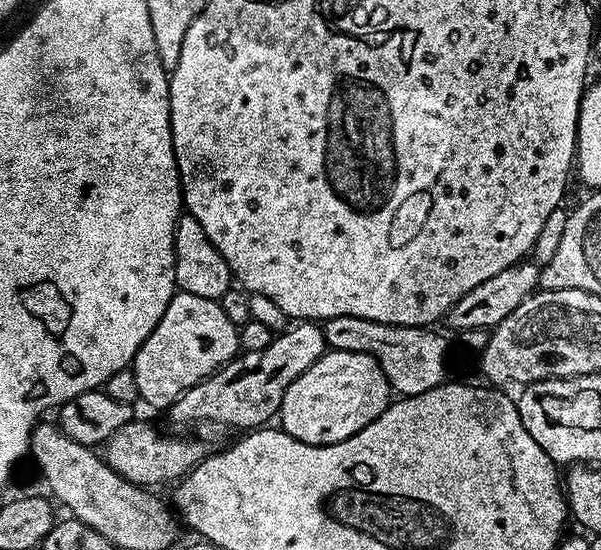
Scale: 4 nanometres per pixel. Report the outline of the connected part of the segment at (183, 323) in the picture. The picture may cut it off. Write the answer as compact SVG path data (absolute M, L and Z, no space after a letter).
M179 291L171 298L161 321L157 321L153 333L149 333L135 355L133 370L140 400L151 407L170 408L181 393L193 389L193 385L220 371L240 354L239 336L240 328L225 317L219 302Z

